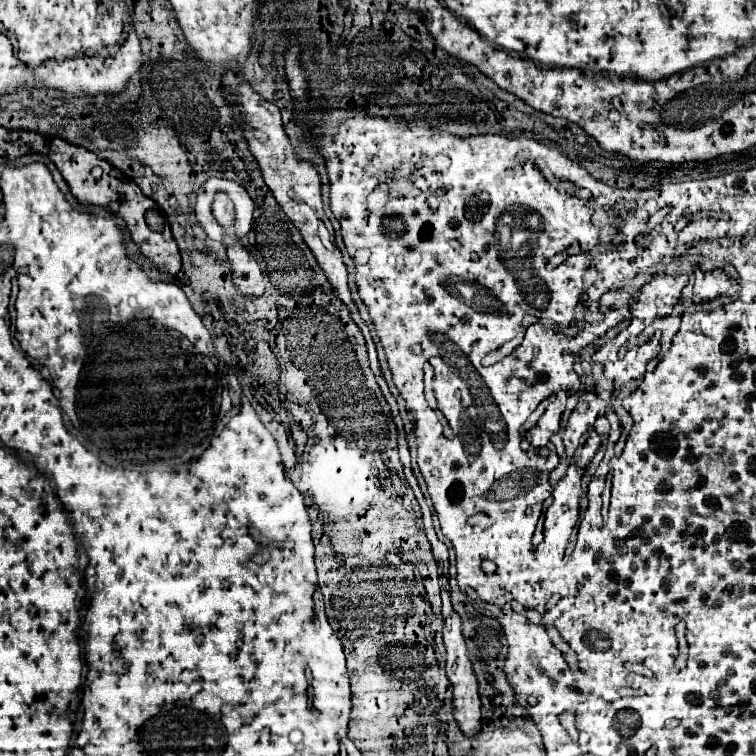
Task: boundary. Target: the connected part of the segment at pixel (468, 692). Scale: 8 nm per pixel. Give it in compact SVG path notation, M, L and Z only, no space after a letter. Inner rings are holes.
M443 601L443 641L447 649L447 677L453 685L453 707L455 707L455 719L461 727L461 731L471 737L481 729L481 701L479 701L479 687L477 687L477 677L473 673L473 665L469 659L469 649L463 637L463 623L457 611L453 609L451 601Z

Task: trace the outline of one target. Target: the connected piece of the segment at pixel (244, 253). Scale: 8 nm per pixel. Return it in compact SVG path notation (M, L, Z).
M235 243L235 247L227 247L227 255L239 293L259 297L263 293L263 277L253 255L245 249L245 245L239 247L239 243Z

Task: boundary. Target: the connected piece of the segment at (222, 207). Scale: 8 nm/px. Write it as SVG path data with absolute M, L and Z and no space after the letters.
M219 193L215 197L215 201L213 201L213 215L215 215L215 219L225 227L225 217L231 217L231 213L233 213L233 207L231 207L229 197L225 193Z

